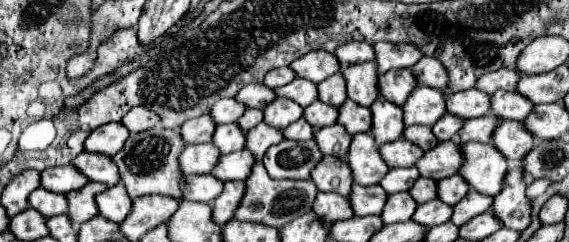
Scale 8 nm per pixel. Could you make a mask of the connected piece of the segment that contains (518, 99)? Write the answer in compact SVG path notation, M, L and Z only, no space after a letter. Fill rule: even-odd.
M499 91L491 95L491 113L497 119L511 119L511 121L523 121L533 109L533 103L527 101L527 97L519 93L507 93Z

